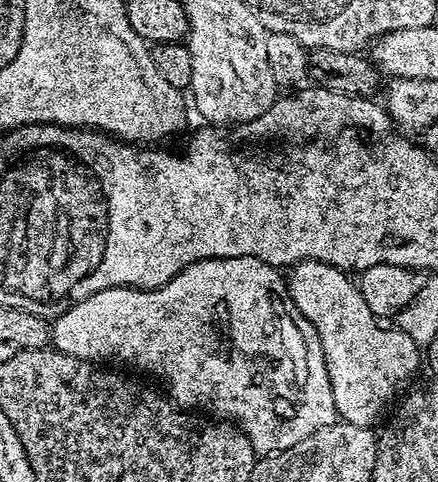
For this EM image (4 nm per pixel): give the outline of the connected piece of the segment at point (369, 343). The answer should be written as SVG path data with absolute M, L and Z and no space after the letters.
M305 260L294 265L286 279L291 283L292 302L298 315L301 318L303 316L313 326L315 338L322 348L336 415L344 423L358 428L372 427L373 422L387 406L391 402L393 404L408 387L406 384L409 378L414 374L418 364L421 364L420 347L398 328L381 328L378 325L378 317L372 314L368 303L365 302L362 289L356 283L354 285L342 269L323 264L320 260Z

